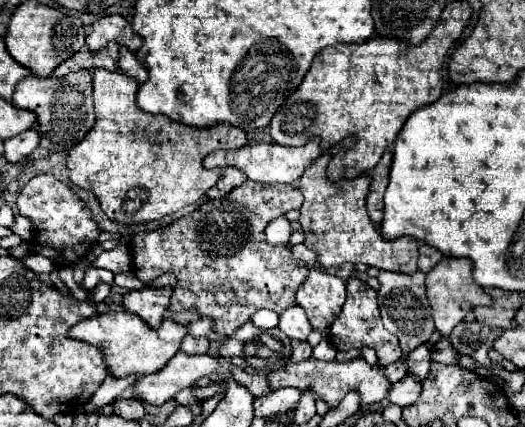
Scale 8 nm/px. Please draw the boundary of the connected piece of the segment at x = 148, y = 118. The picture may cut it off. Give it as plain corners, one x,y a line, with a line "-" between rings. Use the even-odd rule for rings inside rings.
93,70
93,102
97,122
93,130
89,130
89,134
85,136
85,142
73,146
73,150
69,150
67,156
67,170
73,184
91,190
99,198
103,212
119,224
159,220
167,214
181,210
183,206
197,202
211,186
217,184
217,180
223,174
221,168
205,170
203,158
219,148
233,150
247,144
247,134
225,122
219,122
211,128
197,128
179,122
175,124
171,118
165,118
161,114
145,114
137,106
137,90
139,82
123,72

